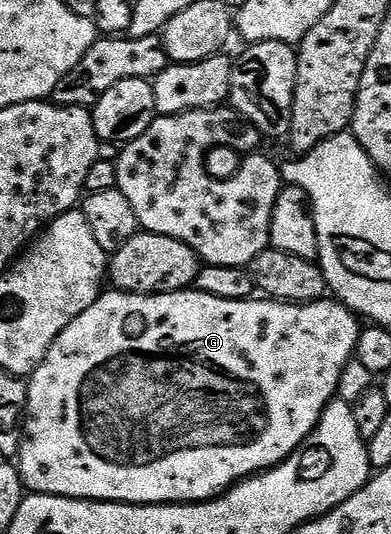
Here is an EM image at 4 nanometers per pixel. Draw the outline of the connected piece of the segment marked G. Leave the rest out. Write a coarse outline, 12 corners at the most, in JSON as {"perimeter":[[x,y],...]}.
{"perimeter":[[101,297],[28,377],[22,485],[199,504],[313,433],[363,324]]}

